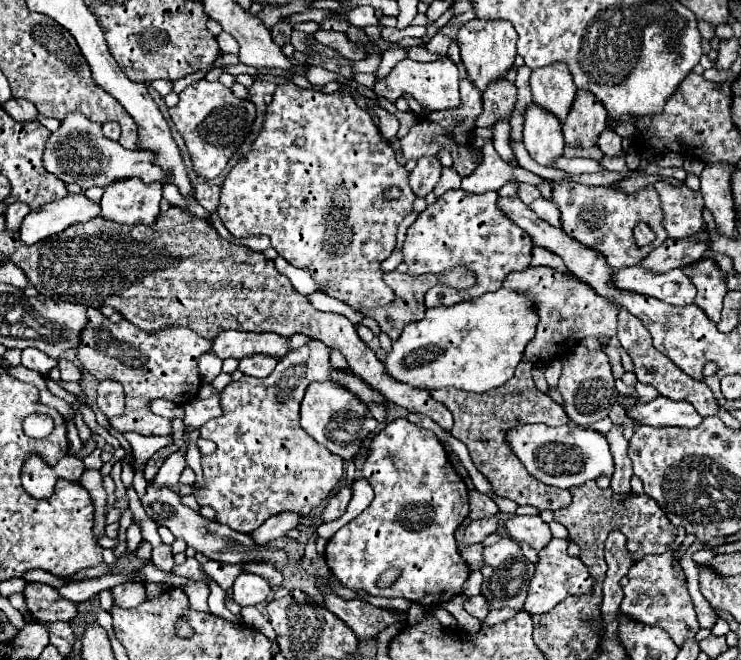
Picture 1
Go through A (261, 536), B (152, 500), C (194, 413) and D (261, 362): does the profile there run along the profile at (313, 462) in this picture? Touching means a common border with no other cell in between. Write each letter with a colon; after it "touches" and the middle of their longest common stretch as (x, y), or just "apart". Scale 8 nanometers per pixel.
A: touches (276, 514)
B: touches (232, 528)
C: touches (216, 416)
D: touches (263, 377)

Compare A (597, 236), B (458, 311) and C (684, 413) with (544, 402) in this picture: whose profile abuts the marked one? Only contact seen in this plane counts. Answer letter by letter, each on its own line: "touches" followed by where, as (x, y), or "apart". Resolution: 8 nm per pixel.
A: apart
B: touches (478, 392)
C: apart

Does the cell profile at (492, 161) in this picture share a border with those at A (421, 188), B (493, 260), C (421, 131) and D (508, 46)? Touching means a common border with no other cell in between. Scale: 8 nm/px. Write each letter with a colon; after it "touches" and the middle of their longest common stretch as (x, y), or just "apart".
A: apart
B: touches (478, 193)
C: touches (471, 173)
D: apart

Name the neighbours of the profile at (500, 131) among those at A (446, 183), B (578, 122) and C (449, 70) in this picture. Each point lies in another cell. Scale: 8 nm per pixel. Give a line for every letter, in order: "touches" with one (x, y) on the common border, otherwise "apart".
A: apart
B: apart
C: apart

